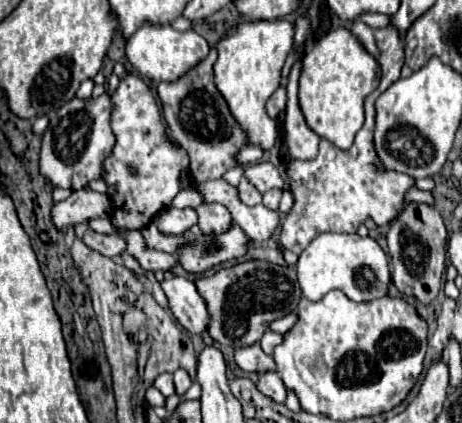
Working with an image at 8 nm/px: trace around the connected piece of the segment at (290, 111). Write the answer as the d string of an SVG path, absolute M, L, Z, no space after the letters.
M303 54L299 56L299 60L293 64L291 72L289 72L289 82L287 82L287 110L285 110L285 142L289 148L289 154L293 160L309 160L317 156L317 146L319 146L319 136L307 126L301 108L299 108L299 100L297 100L297 86L299 86L299 76L301 76L301 60Z

